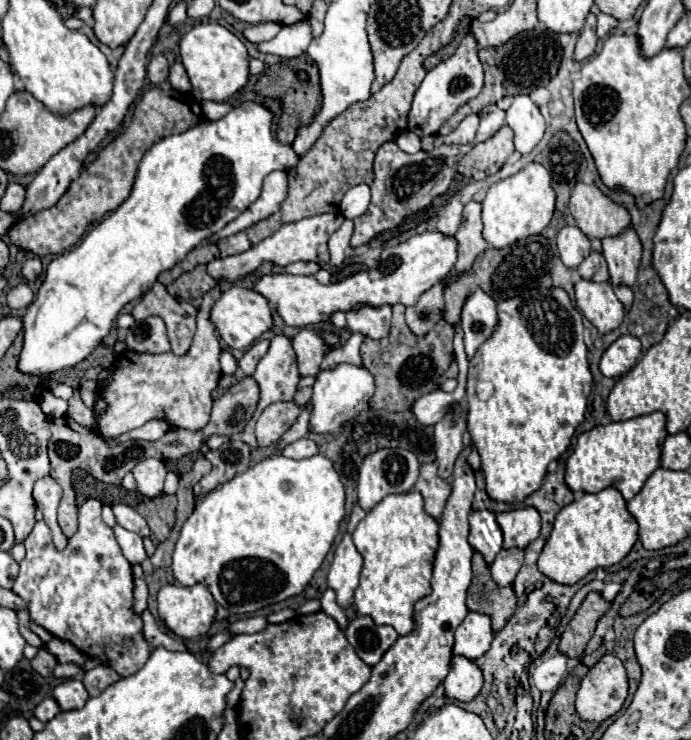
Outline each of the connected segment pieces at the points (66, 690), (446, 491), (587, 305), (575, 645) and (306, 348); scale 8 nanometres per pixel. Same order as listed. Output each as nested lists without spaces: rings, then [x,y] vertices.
[[[65,680],[59,686],[55,686],[53,698],[57,700],[57,704],[59,704],[59,708],[63,712],[69,712],[69,710],[83,708],[87,698],[89,698],[89,694],[87,694],[87,690],[85,690],[81,680]]]
[[[435,462],[421,466],[421,476],[415,484],[415,490],[421,492],[425,500],[425,512],[439,520],[443,514],[443,506],[451,494],[451,482],[439,478]]]
[[[579,280],[575,284],[575,302],[583,316],[601,332],[613,332],[621,326],[625,310],[623,304],[617,300],[613,286],[609,282],[589,282]]]
[[[589,592],[587,598],[583,600],[581,608],[573,616],[573,620],[567,624],[565,632],[561,634],[559,652],[563,652],[569,658],[581,656],[587,642],[591,640],[591,636],[595,632],[595,626],[597,626],[599,618],[609,608],[611,608],[611,604],[605,602],[605,598],[599,592]]]
[[[302,329],[292,339],[293,350],[297,356],[297,368],[301,376],[313,376],[319,372],[323,356],[327,354],[329,347],[322,338],[312,330]]]

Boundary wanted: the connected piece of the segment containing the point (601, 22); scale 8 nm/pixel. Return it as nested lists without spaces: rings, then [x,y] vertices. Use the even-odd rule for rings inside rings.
[[[603,12],[597,14],[597,36],[599,36],[599,38],[607,36],[607,34],[609,34],[611,30],[615,30],[617,26],[619,26],[619,20],[615,20],[613,16],[603,14]]]

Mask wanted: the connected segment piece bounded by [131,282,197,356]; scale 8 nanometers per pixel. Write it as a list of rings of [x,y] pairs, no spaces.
[[[161,282],[153,284],[153,288],[137,302],[131,314],[135,320],[145,320],[147,316],[163,318],[173,354],[181,356],[189,350],[195,334],[197,310],[189,302],[173,298]]]

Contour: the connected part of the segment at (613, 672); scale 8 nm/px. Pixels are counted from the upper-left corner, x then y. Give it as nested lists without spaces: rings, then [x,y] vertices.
[[[605,654],[583,678],[575,708],[583,720],[603,722],[623,708],[627,698],[627,672],[623,662]]]

